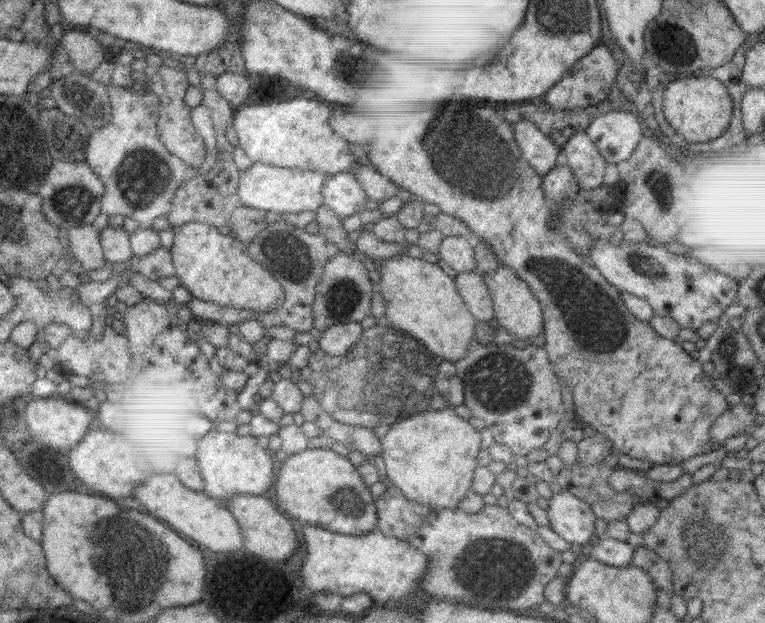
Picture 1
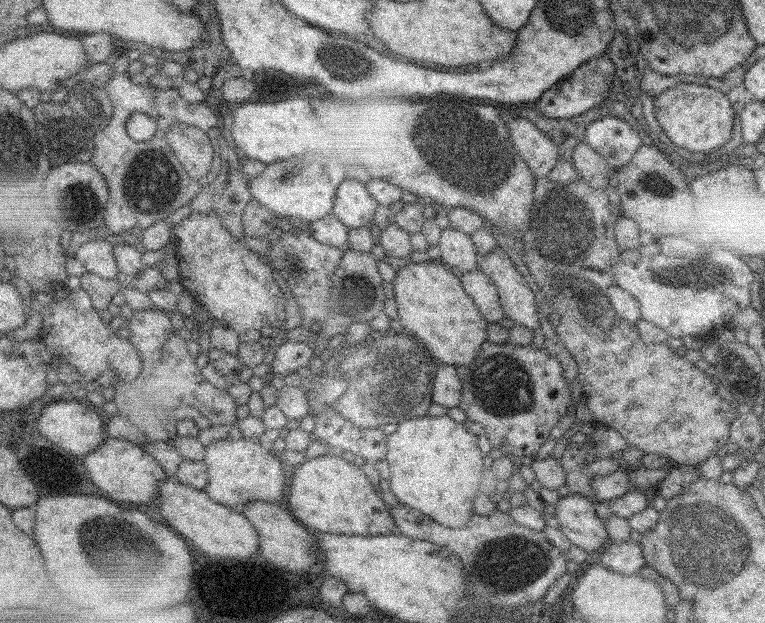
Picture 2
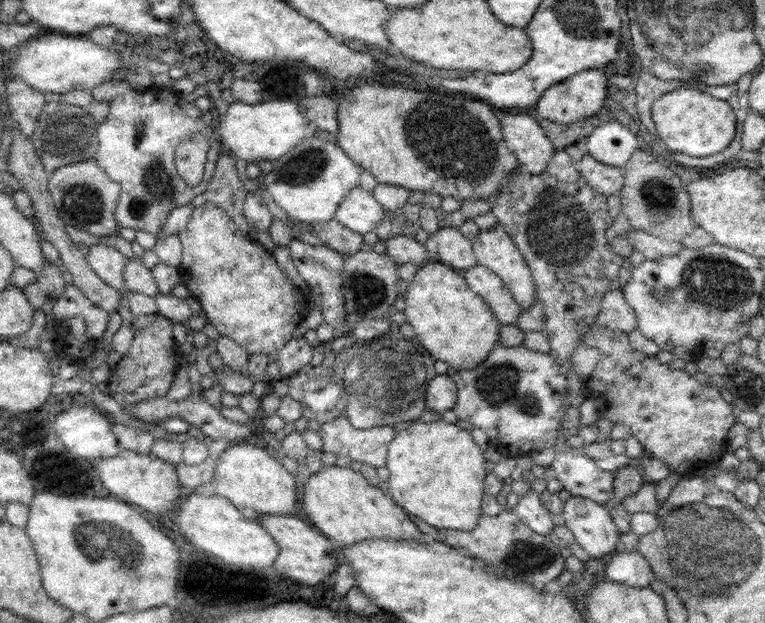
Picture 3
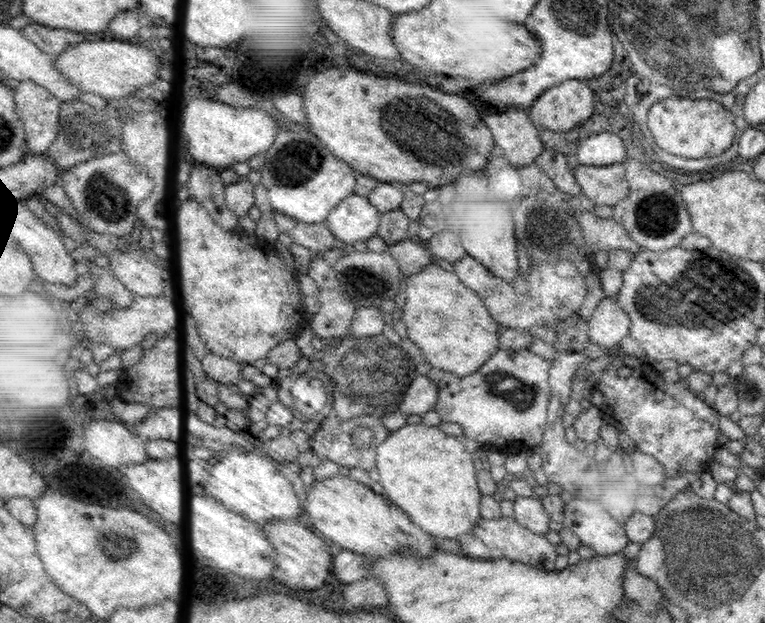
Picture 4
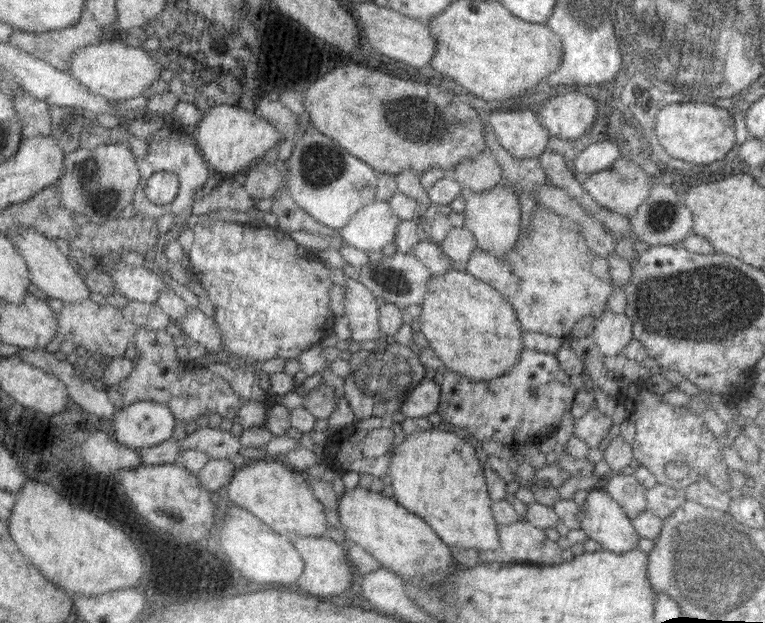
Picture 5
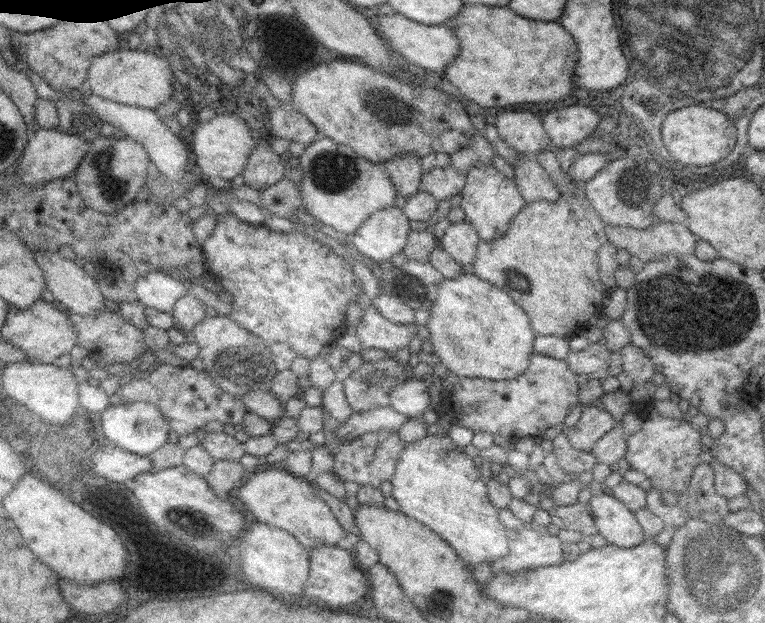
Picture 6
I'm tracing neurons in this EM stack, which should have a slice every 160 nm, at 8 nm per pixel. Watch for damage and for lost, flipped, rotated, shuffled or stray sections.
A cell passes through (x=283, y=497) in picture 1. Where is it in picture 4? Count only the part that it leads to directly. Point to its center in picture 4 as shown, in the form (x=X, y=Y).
(x=343, y=510)

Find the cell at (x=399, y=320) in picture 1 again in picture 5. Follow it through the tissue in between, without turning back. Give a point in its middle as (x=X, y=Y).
(x=474, y=331)

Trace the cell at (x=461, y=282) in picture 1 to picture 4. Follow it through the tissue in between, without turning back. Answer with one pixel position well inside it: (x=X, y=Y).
(x=547, y=293)

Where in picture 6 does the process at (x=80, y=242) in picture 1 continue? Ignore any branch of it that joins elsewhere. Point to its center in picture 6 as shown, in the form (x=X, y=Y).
(x=157, y=291)

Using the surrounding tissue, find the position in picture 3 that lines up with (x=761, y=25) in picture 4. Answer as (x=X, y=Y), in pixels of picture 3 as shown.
(x=764, y=25)

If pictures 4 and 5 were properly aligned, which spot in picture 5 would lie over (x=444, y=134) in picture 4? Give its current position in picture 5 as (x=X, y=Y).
(x=454, y=134)

